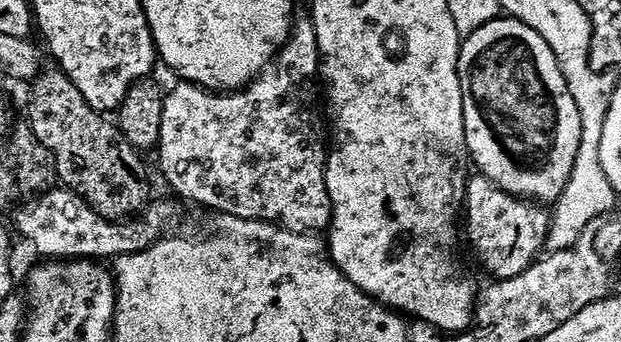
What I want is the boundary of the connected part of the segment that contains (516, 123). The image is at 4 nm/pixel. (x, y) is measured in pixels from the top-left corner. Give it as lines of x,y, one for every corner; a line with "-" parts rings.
495,17
461,40
456,70
462,87
464,147
467,156
472,156
480,168
477,170
508,193
537,203
555,202
562,187
566,187
566,179
570,179
574,155
578,155
580,124
574,95
570,95
570,87
566,87
566,79
546,39
515,17

